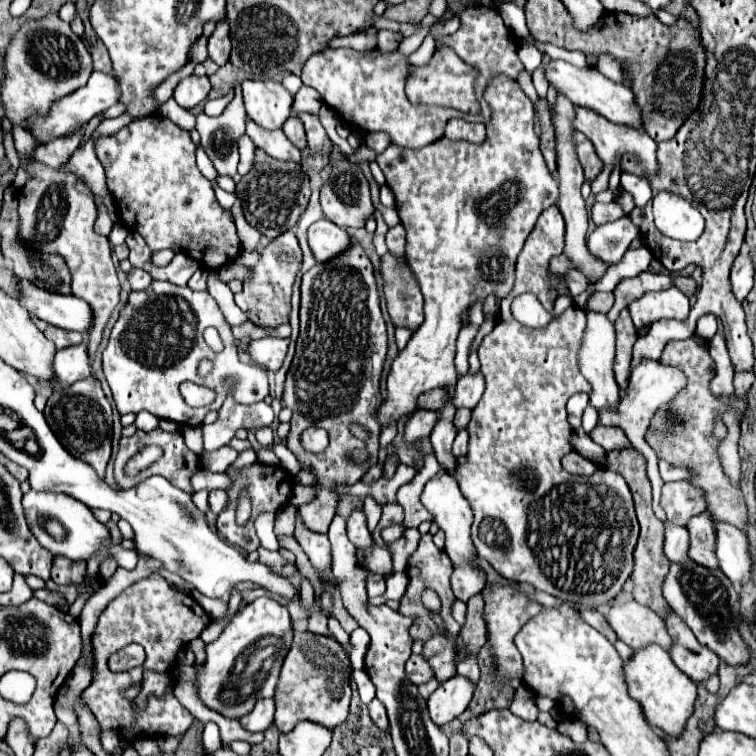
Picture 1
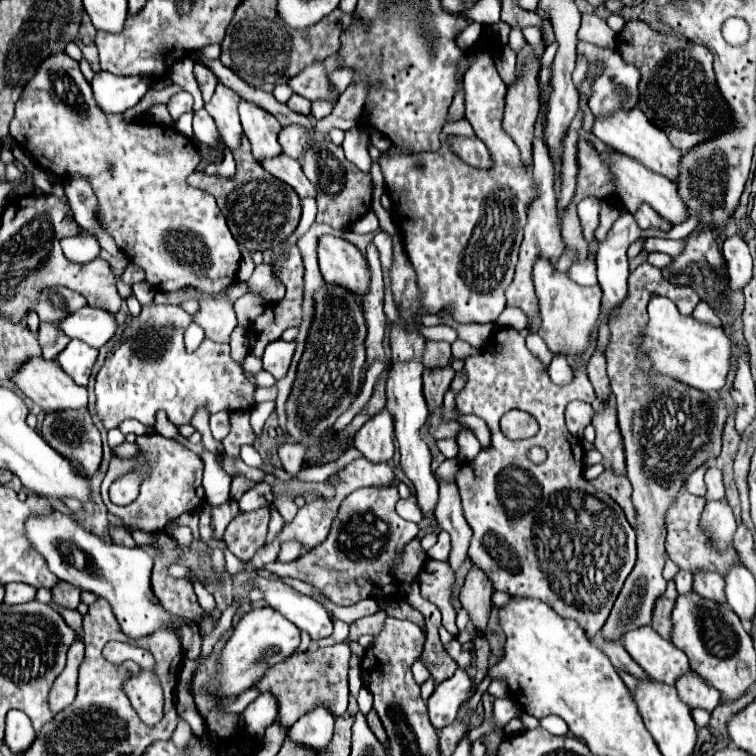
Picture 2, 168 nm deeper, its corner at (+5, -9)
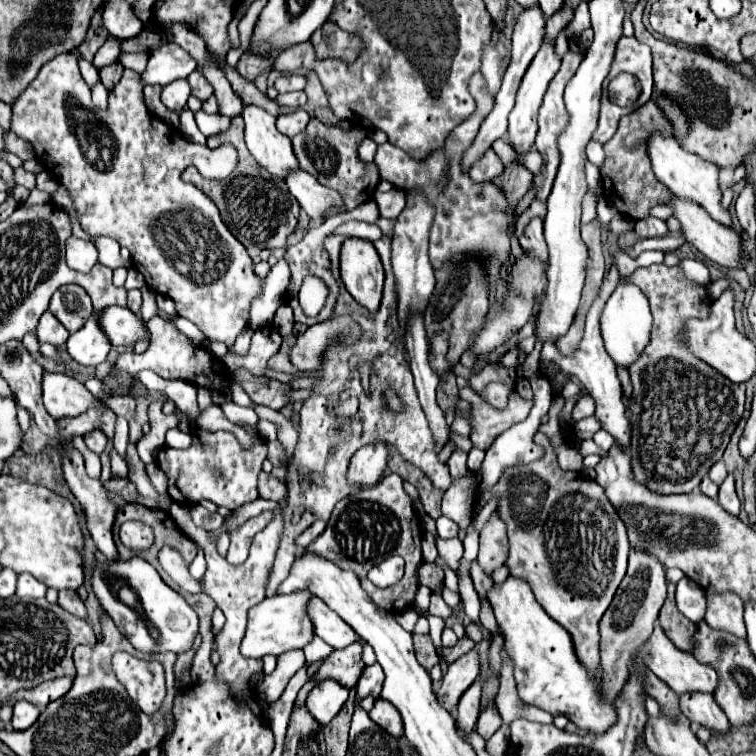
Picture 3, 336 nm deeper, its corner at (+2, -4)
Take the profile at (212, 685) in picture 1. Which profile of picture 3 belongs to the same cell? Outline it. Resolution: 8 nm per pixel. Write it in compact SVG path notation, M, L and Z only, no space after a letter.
M309 592L277 594L253 606L249 610L249 624L241 642L241 654L247 658L263 658L267 654L279 656L291 648L303 648L313 638L311 620L307 620L307 596Z

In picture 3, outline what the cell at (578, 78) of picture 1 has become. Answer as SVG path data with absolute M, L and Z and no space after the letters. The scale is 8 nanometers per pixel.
M655 130L649 138L647 138L647 156L651 162L651 170L657 176L659 182L663 182L675 196L683 196L683 198L691 198L697 204L701 204L711 218L715 218L717 222L729 226L731 218L729 212L721 208L721 192L719 192L719 184L717 184L717 166L713 162L703 160L701 156L695 156L687 150L683 150L677 140L673 136L663 134L661 130Z

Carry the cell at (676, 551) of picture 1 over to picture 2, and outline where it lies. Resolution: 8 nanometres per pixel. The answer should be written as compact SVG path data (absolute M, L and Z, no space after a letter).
M680 571L680 573L674 577L674 583L676 583L678 595L688 595L688 593L692 593L692 573Z

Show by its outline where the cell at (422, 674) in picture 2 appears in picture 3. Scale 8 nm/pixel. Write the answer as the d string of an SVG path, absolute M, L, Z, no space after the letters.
M413 634L413 642L415 642L415 656L425 670L431 670L435 664L439 664L439 656L435 652L429 634Z

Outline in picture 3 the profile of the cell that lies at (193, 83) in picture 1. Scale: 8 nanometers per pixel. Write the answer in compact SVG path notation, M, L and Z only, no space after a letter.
M175 80L175 82L171 82L171 84L167 84L163 88L161 100L169 110L181 112L185 108L185 104L187 104L189 94L191 94L191 88L189 88L187 80Z

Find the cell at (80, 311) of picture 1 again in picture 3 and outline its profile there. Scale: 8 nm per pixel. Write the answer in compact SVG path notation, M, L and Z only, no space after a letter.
M103 308L97 312L97 322L113 346L133 346L137 338L147 336L145 324L129 308Z

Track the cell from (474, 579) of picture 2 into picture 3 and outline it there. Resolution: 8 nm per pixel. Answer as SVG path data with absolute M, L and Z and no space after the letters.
M493 512L487 526L481 530L479 538L479 556L477 564L483 568L487 576L491 576L497 568L501 568L507 560L507 536L505 536L505 524L499 520L499 516Z

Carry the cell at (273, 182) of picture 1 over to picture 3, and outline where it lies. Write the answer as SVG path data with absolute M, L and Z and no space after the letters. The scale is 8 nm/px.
M237 116L231 120L231 126L227 132L211 136L207 140L207 146L223 146L231 144L239 152L239 164L237 168L223 180L205 180L195 166L189 166L185 174L181 176L185 182L195 184L199 190L203 190L219 208L223 222L231 230L231 234L249 250L249 248L283 248L287 242L287 236L295 230L299 220L299 204L295 196L291 196L285 180L269 174L265 168L261 168L253 156L249 154L245 140L243 140L243 118Z

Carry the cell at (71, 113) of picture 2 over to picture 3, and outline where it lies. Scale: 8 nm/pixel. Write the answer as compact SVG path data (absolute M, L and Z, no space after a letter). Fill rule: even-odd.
M67 52L67 54L59 54L55 56L51 62L47 62L41 72L37 74L37 78L27 86L27 90L19 96L19 100L13 104L13 118L11 118L11 132L15 132L19 138L31 142L33 150L35 150L35 158L71 192L73 196L73 202L75 202L75 208L77 208L77 216L79 216L79 224L81 228L91 234L91 236L111 236L115 238L123 248L127 248L131 252L131 260L135 264L135 268L145 276L145 282L151 290L155 292L165 292L169 298L173 298L177 302L177 312L191 320L207 338L211 340L219 340L219 342L225 342L227 346L231 346L237 338L237 334L247 326L247 310L249 310L249 302L261 292L261 278L257 278L253 274L253 262L245 250L245 246L229 232L229 228L223 224L221 220L221 214L219 214L219 208L215 206L215 202L205 196L199 188L195 188L193 184L185 184L181 180L181 174L187 166L195 166L203 176L207 178L225 178L229 176L233 170L235 170L235 164L237 164L237 152L235 148L231 148L229 144L225 146L219 146L215 150L207 148L207 146L201 146L201 144L193 144L189 140L185 140L181 136L181 132L173 132L167 124L163 122L155 122L155 116L145 108L145 102L143 102L143 84L139 84L139 74L135 74L133 70L125 70L123 72L123 80L115 86L115 92L109 92L109 108L107 110L99 110L95 112L95 106L91 102L91 90L87 86L87 82L83 80L81 72L79 72L79 66L77 66L77 56ZM179 266L187 266L185 270L179 270Z

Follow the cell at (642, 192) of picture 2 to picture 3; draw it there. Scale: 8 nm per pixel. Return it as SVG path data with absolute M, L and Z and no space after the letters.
M669 196L663 204L673 210L673 218L677 218L681 222L681 234L701 254L705 254L709 260L713 260L713 262L717 262L721 266L727 266L727 268L743 268L743 246L741 246L741 238L739 238L737 232L733 232L731 228L727 228L727 226L719 224L717 220L713 220L703 210L703 206L695 204L693 200L679 198L679 196Z

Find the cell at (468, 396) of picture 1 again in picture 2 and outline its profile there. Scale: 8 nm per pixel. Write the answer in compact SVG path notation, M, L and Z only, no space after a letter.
M462 431L456 441L458 441L458 445L460 445L460 453L458 453L458 461L460 461L460 463L472 461L474 455L480 453L480 449L482 449L482 445L480 445L480 441L476 439L474 433L464 433L464 431Z

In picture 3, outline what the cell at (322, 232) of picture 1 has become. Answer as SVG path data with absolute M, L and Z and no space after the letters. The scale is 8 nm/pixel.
M345 238L339 254L339 274L347 292L367 310L377 310L383 290L383 264L369 240Z

